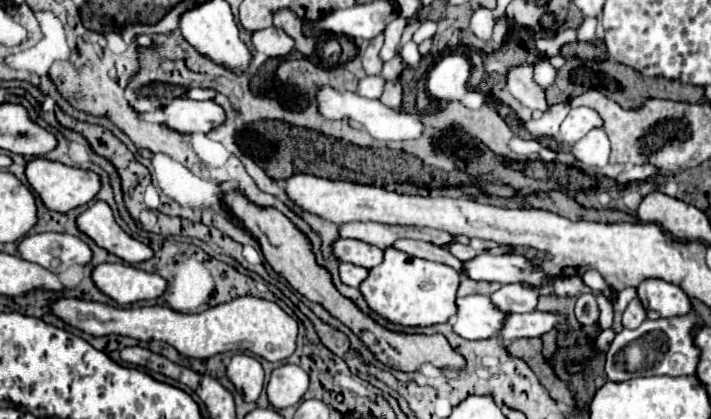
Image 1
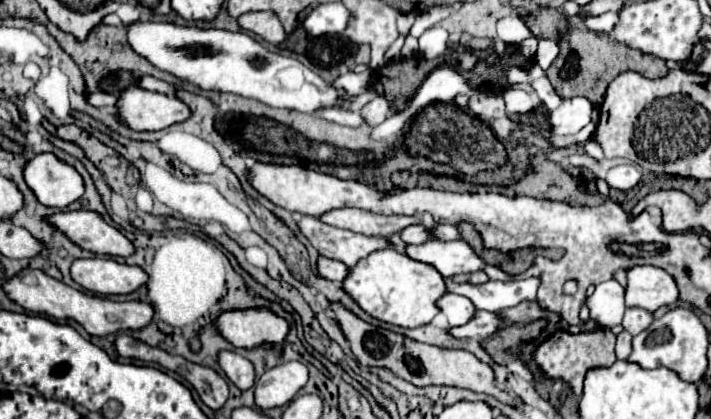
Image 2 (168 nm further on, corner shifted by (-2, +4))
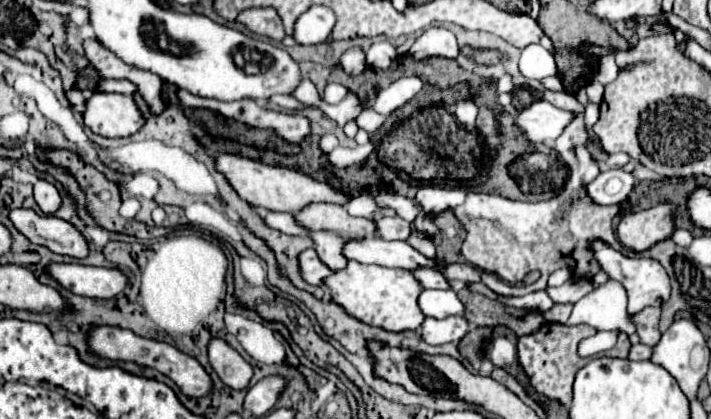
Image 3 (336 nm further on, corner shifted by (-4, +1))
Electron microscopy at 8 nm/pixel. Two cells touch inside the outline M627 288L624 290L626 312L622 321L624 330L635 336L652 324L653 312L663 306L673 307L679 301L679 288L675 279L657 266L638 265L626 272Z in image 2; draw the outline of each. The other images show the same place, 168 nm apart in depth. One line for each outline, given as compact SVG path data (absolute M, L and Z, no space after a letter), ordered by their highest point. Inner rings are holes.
M638 265L627 271L626 276L626 307L643 308L653 313L663 306L673 307L680 300L675 279L657 266Z
M626 307L626 312L622 321L624 330L635 336L640 331L648 328L652 324L654 317L652 313L643 310L643 308Z

